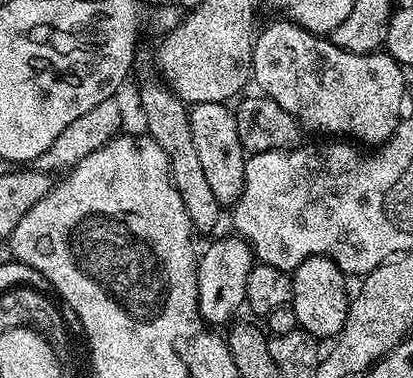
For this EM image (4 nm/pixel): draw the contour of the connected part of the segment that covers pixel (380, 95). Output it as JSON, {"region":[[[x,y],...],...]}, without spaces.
{"region":[[[275,17],[272,23],[262,24],[255,37],[255,48],[251,54],[253,83],[262,94],[267,95],[285,113],[293,113],[299,126],[308,132],[316,131],[319,137],[346,137],[360,144],[378,145],[393,137],[395,115],[395,70],[397,64],[388,53],[358,55],[339,48],[330,38],[309,32],[293,20]]]}

